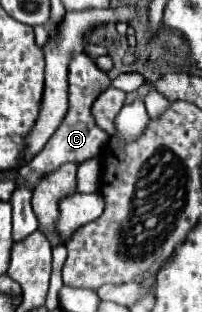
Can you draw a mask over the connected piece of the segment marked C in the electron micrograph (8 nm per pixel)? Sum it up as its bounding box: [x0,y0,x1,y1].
[18,50,110,188]

